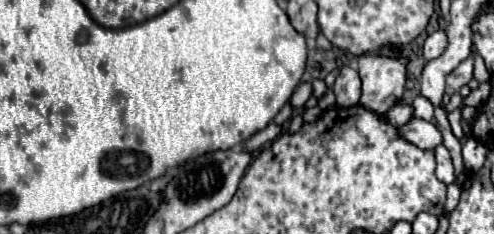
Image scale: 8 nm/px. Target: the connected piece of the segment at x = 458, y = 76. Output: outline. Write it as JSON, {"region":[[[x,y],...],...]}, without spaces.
{"region":[[[469,56],[467,60],[463,60],[463,62],[449,74],[445,92],[447,92],[447,94],[455,94],[455,92],[459,92],[459,88],[465,86],[471,78],[473,78],[473,58]]]}

